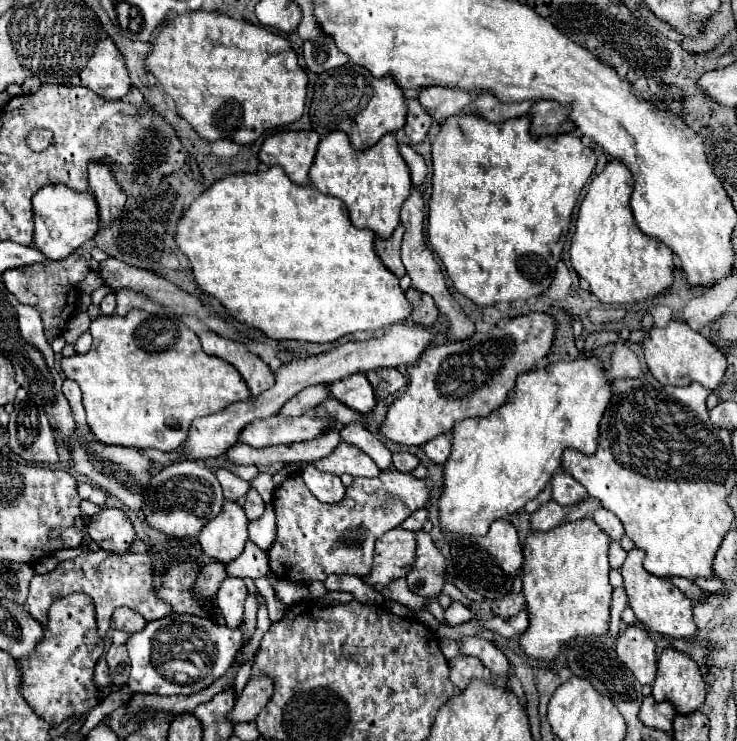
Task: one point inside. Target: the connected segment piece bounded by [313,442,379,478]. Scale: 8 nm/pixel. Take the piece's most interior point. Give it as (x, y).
(347, 458)

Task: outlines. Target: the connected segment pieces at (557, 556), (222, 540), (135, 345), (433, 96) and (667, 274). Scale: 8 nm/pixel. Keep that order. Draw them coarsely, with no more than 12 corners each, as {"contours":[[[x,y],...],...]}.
{"contours":[[[533,530],[521,648],[553,660],[609,630],[609,536]],[[227,500],[199,534],[203,552],[225,564],[247,542],[243,506]],[[177,316],[91,322],[63,358],[101,442],[169,452],[251,398]],[[429,86],[419,102],[437,122],[465,110],[481,90]],[[617,158],[581,202],[571,264],[605,304],[673,284],[673,252],[643,234]]]}

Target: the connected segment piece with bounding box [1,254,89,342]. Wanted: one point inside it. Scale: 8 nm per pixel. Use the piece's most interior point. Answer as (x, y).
(51, 287)

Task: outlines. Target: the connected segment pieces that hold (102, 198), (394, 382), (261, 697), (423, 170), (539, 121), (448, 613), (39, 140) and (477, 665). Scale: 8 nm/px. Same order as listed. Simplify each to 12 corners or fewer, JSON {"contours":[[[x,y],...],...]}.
{"contours":[[[89,162],[101,222],[113,222],[125,192],[109,164]],[[395,368],[367,374],[377,398],[387,398],[407,386]],[[269,676],[251,678],[231,720],[249,722],[273,696]],[[405,142],[399,152],[411,170],[413,184],[423,184],[427,166],[423,158]],[[539,100],[533,104],[531,132],[563,134],[575,130],[569,106]],[[461,602],[445,610],[449,626],[461,626],[473,618],[471,610]],[[49,130],[31,134],[29,148],[41,152],[51,144]],[[473,656],[449,660],[451,682],[463,690],[485,678],[485,666]]]}

